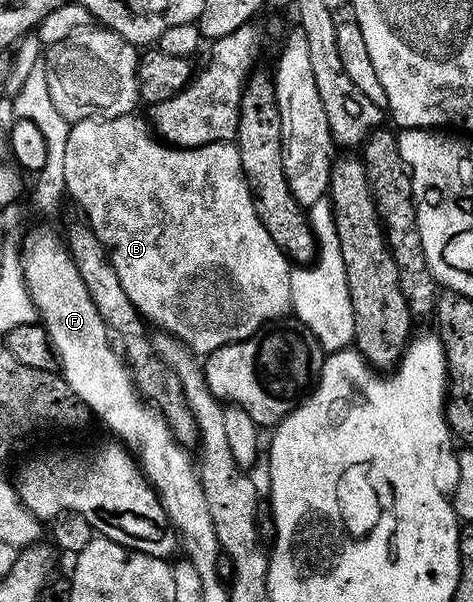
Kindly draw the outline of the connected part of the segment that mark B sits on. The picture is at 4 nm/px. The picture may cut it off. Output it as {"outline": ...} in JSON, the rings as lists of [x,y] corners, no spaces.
{"outline":[[[138,113],[122,114],[119,118],[86,118],[74,123],[66,141],[65,184],[69,198],[83,209],[82,217],[93,228],[97,240],[107,250],[113,268],[117,268],[117,277],[121,279],[121,288],[148,323],[159,325],[160,331],[172,334],[196,356],[212,354],[217,348],[234,342],[243,342],[258,334],[264,326],[284,317],[291,310],[291,271],[292,263],[281,247],[273,244],[273,236],[261,224],[255,207],[255,197],[247,183],[245,172],[241,168],[241,156],[238,145],[230,142],[214,142],[208,146],[180,148],[160,140],[153,133],[153,127],[146,117],[138,118]]]}

